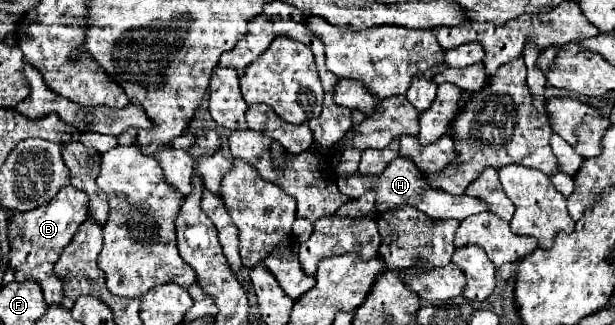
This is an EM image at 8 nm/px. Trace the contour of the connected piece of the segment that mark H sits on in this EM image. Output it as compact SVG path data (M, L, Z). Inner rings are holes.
M396 158L394 162L390 162L390 166L386 166L386 170L380 176L362 176L362 174L350 174L350 176L338 176L336 178L336 186L338 190L342 190L342 194L346 194L348 198L360 198L366 190L374 190L378 194L378 212L390 212L390 210L400 210L402 206L414 206L416 210L424 212L428 218L456 218L456 220L464 220L470 214L478 214L488 210L488 206L472 196L460 194L460 196L452 196L448 192L442 190L434 190L430 186L426 186L426 180L422 178L422 172L408 160L408 158Z

